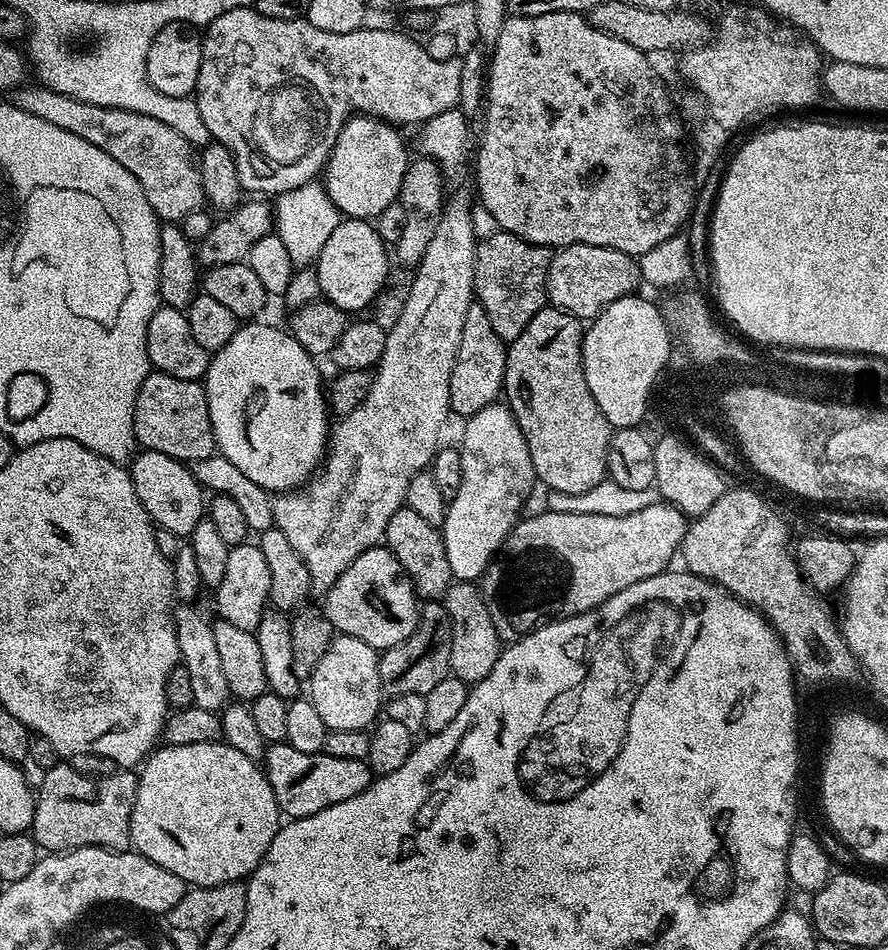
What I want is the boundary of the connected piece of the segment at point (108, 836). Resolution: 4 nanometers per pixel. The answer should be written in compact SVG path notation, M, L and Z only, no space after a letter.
M57 762L53 768L47 769L43 773L44 781L41 782L40 788L38 784L38 791L35 793L36 809L34 810L34 818L32 819L32 826L30 835L37 845L45 853L59 854L62 852L71 852L73 848L110 848L114 852L123 852L129 847L132 831L130 830L130 822L132 821L132 807L134 806L134 798L136 797L136 782L138 779L137 773L132 770L116 770L113 771L113 776L100 776L95 780L92 776L83 776L76 768L71 768L71 763Z

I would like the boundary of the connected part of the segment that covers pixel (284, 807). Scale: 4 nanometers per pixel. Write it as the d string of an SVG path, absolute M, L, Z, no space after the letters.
M286 742L265 747L262 767L281 813L293 820L318 814L318 810L326 810L326 806L338 806L338 802L346 802L346 798L362 794L374 779L374 773L365 761L330 758L330 754L324 751L306 754L302 750L294 750L294 746Z

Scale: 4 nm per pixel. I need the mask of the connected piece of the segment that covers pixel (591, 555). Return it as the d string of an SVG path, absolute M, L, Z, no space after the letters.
M663 502L621 516L540 510L529 520L521 519L478 580L480 593L501 641L520 640L549 621L589 612L614 594L626 590L626 586L634 586L634 582L642 582L642 578L665 571L671 565L668 563L672 555L675 557L679 553L689 523L689 517L680 509Z

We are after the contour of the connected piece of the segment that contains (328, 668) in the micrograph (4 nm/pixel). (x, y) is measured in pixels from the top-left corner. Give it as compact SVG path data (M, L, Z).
M342 635L333 638L330 650L322 654L322 662L312 672L311 684L314 710L318 710L330 730L364 730L381 715L380 658L377 649L366 646L358 638Z

